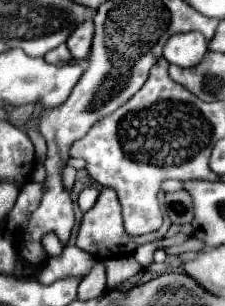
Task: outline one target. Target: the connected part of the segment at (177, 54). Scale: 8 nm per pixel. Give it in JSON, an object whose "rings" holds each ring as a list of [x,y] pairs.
{"rings":[[[201,33],[171,35],[163,47],[163,57],[179,67],[195,67],[207,53],[207,39]]]}

